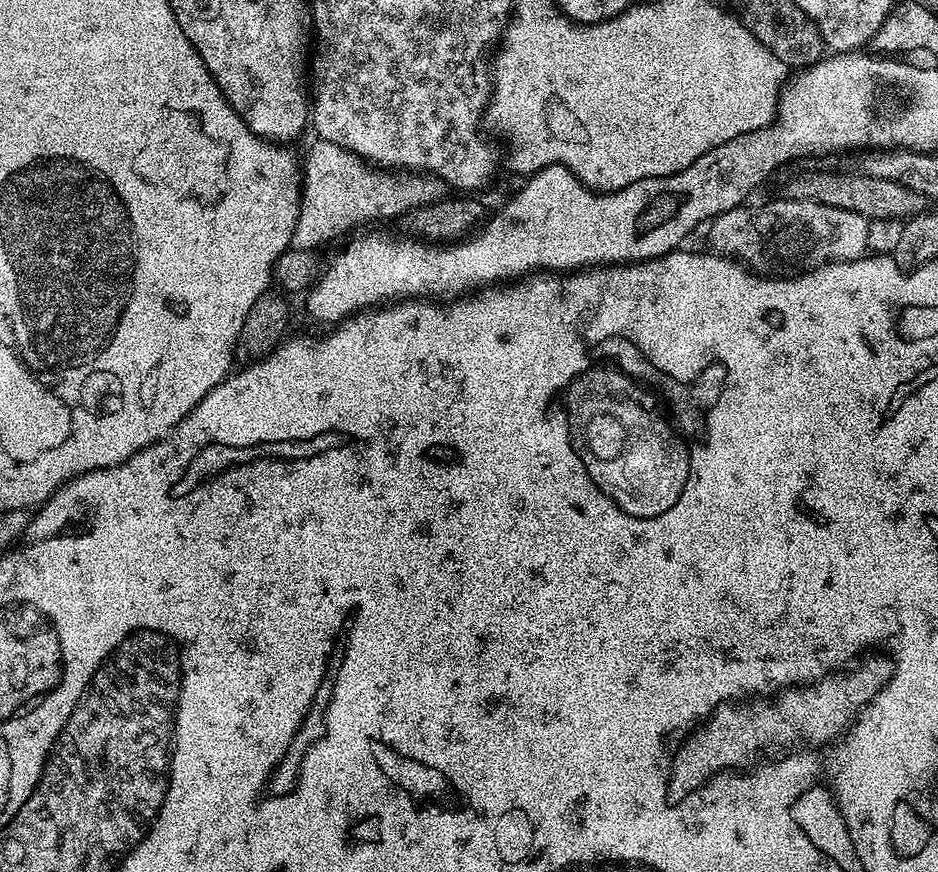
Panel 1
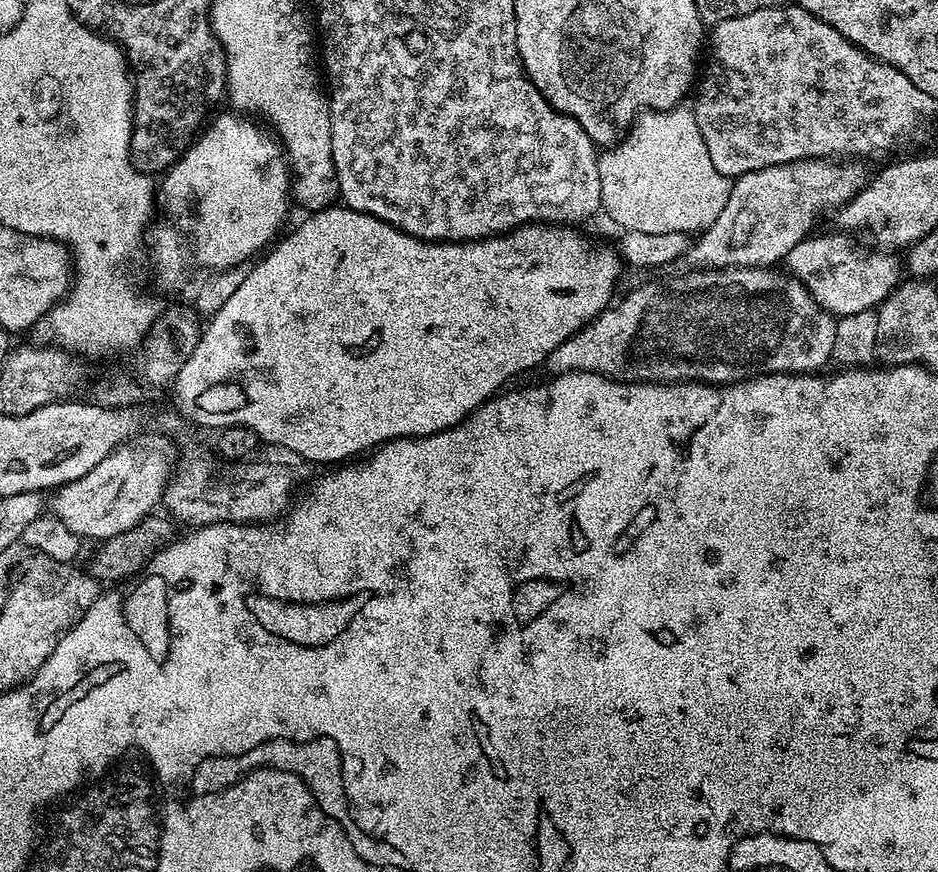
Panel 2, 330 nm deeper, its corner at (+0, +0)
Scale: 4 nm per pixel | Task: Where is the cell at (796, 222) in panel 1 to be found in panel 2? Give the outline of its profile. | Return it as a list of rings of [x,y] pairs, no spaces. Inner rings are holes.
[[[705,268],[703,270],[688,270],[683,274],[684,276],[672,276],[669,280],[664,280],[661,284],[644,284],[641,288],[633,290],[629,296],[624,297],[622,300],[617,299],[615,303],[604,309],[599,316],[595,316],[592,321],[589,322],[585,328],[581,328],[579,332],[576,332],[570,338],[566,338],[566,342],[562,342],[562,346],[555,348],[547,358],[544,359],[542,365],[543,371],[548,371],[548,374],[552,376],[560,376],[563,372],[597,372],[603,376],[609,376],[612,380],[618,380],[621,382],[627,382],[629,384],[682,384],[685,382],[699,382],[702,384],[736,384],[739,380],[746,380],[754,376],[763,376],[765,374],[771,374],[773,372],[795,372],[797,374],[816,374],[821,371],[820,368],[827,360],[833,359],[832,351],[834,350],[834,342],[836,341],[836,326],[838,323],[837,317],[833,316],[832,313],[826,311],[821,304],[819,304],[813,296],[808,293],[808,289],[804,287],[804,283],[801,280],[796,279],[791,274],[785,274],[783,271],[774,272],[778,270],[769,271],[765,268]]]

